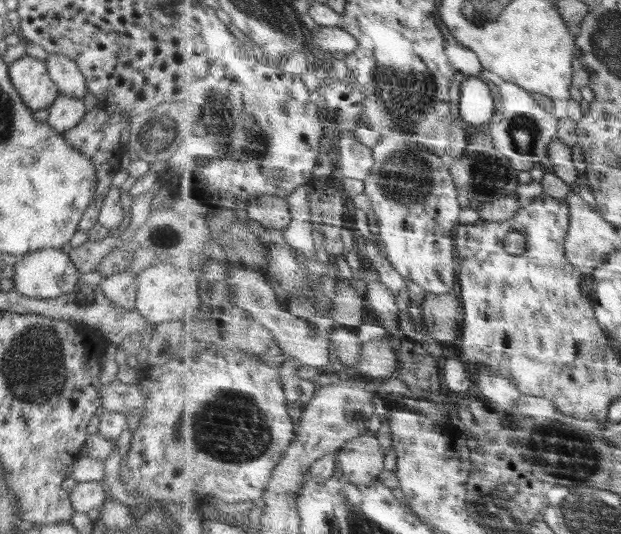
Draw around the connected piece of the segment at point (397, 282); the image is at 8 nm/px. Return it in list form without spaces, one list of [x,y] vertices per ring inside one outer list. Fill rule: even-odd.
[[[365,239],[365,244],[365,256],[371,260],[381,280],[386,283],[386,286],[394,293],[397,306],[402,311],[408,311],[408,308],[413,306],[414,302],[412,302],[412,298],[410,298],[410,290],[408,290],[406,277],[395,267],[388,256],[384,257],[376,243]]]

